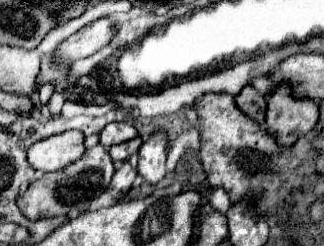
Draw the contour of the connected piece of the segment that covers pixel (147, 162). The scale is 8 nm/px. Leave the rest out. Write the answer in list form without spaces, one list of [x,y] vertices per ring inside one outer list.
[[[157,130],[139,148],[139,166],[137,166],[137,170],[147,182],[157,184],[167,174],[165,160],[167,160],[167,132]]]

